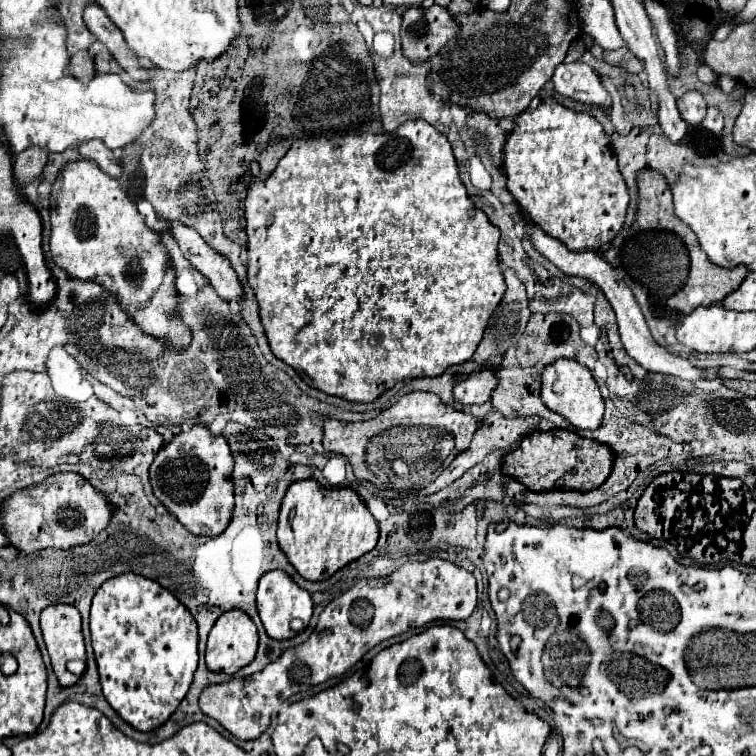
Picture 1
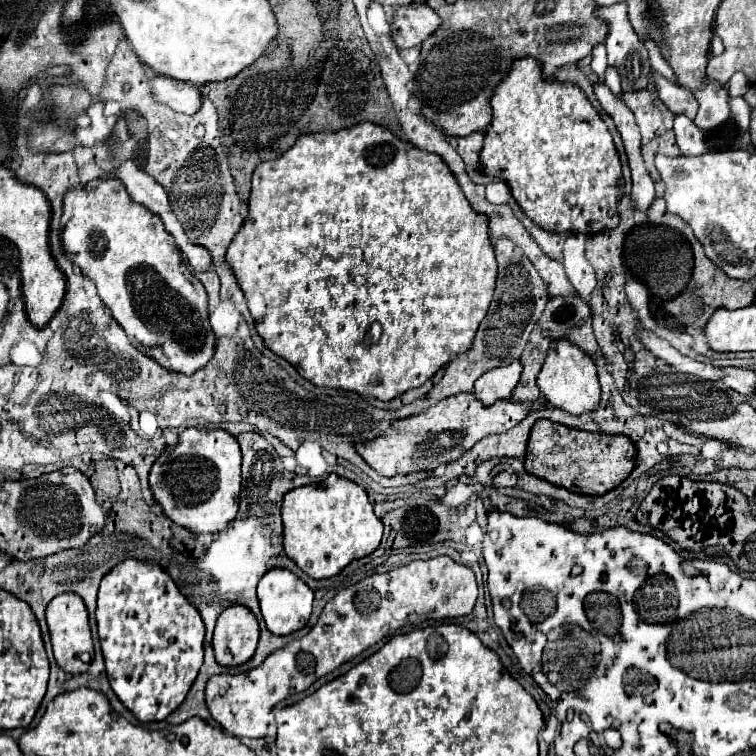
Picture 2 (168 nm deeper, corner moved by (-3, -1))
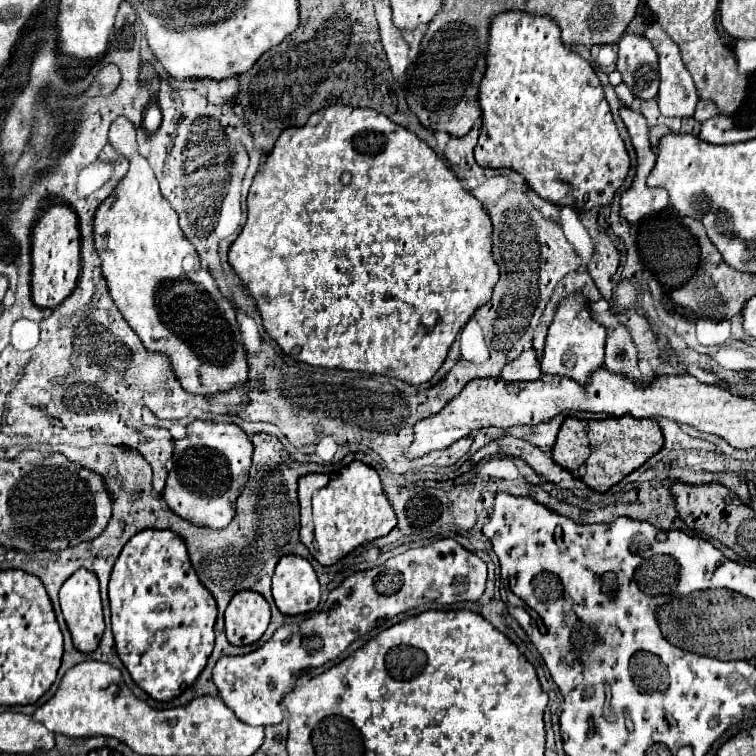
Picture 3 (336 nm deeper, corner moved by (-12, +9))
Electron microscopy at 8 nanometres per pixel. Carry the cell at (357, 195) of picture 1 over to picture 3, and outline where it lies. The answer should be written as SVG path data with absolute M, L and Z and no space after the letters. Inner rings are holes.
M328 106L324 110L318 110L314 112L308 122L302 126L302 128L290 128L290 130L284 130L282 136L276 140L274 144L274 150L270 152L270 156L266 158L264 162L264 168L256 174L254 182L252 182L252 188L248 192L248 220L240 232L240 236L232 242L230 246L230 252L228 252L228 262L230 266L236 270L236 274L242 278L242 282L248 286L250 294L254 296L254 300L258 302L258 310L260 310L260 316L262 316L262 324L264 324L264 330L278 342L278 346L290 354L294 360L298 362L306 362L306 364L312 364L312 366L322 366L322 368L342 368L342 370L356 370L356 372L366 372L366 374L384 374L384 376L390 376L390 378L398 378L402 382L408 382L408 384L422 384L422 382L428 382L436 370L442 366L442 362L446 360L446 354L452 346L452 342L456 340L456 336L460 334L460 330L464 328L464 324L470 320L470 316L484 304L488 304L488 300L492 298L492 290L500 278L500 268L494 260L494 254L492 254L492 222L490 222L490 216L488 212L482 208L482 204L470 194L466 192L458 178L454 176L454 172L446 166L446 162L426 144L422 142L414 132L410 132L408 128L404 126L398 126L394 122L390 122L384 114L372 110L372 108L352 108L352 106ZM344 172L350 172L352 174L352 180L350 184L342 184L340 182L340 176Z

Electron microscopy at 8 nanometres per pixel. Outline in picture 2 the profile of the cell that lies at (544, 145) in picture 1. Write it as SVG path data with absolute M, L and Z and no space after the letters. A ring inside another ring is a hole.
M531 56L515 58L505 78L491 94L491 116L491 124L485 130L483 150L479 154L479 170L487 176L505 180L513 198L533 222L559 234L591 234L619 224L617 204L623 196L619 154L611 132L579 86L545 78L541 64Z

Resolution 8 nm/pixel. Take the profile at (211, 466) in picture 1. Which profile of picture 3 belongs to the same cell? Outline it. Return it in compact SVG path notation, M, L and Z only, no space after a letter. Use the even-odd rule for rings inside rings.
M196 420L188 426L186 436L174 442L172 470L168 472L166 488L162 492L164 502L172 512L194 524L224 528L234 518L236 498L248 482L250 462L252 442L240 426Z

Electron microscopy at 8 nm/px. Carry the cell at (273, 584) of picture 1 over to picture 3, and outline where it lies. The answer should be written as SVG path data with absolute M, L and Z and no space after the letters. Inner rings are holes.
M282 556L272 576L272 596L278 610L286 616L316 610L320 602L320 582L312 564L302 556Z

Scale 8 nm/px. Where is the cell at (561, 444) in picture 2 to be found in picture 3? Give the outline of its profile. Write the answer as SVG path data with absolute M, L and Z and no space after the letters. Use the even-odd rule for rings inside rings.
M632 416L604 418L604 420L578 420L564 418L558 438L552 446L552 458L556 464L572 472L572 476L584 480L586 486L598 492L606 492L618 484L624 476L640 468L648 458L662 448L662 432L656 420L636 420Z

